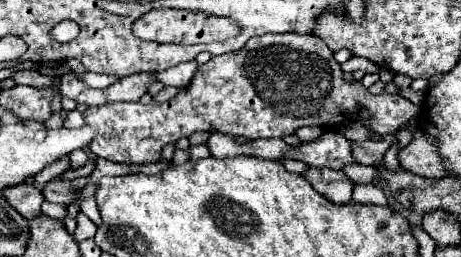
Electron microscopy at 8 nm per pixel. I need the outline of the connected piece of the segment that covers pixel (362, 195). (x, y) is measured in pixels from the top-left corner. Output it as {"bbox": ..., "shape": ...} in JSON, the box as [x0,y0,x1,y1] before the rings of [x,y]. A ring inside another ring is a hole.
{"bbox":[353,183,387,205],"shape":[[[369,183],[369,185],[355,185],[353,201],[355,203],[369,203],[369,205],[385,205],[387,197],[381,189],[377,189],[373,183]]]}

